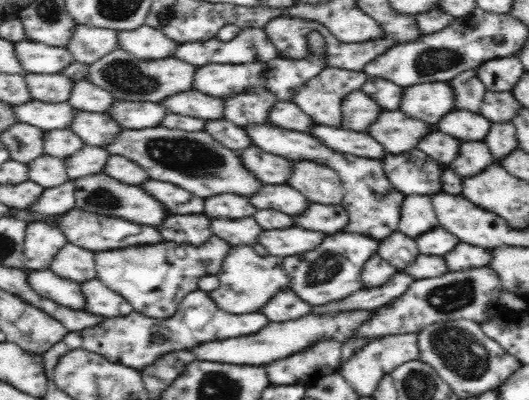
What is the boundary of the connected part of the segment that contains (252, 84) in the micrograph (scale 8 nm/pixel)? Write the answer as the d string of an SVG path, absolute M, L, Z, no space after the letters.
M312 30L308 34L308 56L306 58L282 58L278 57L274 62L254 62L254 64L218 64L210 63L196 70L194 74L194 84L192 88L204 92L208 96L216 98L227 97L230 94L235 95L246 88L256 88L256 86L266 86L276 94L280 100L292 100L292 96L298 92L311 78L314 78L320 70L326 67L324 62L324 41L323 36Z

